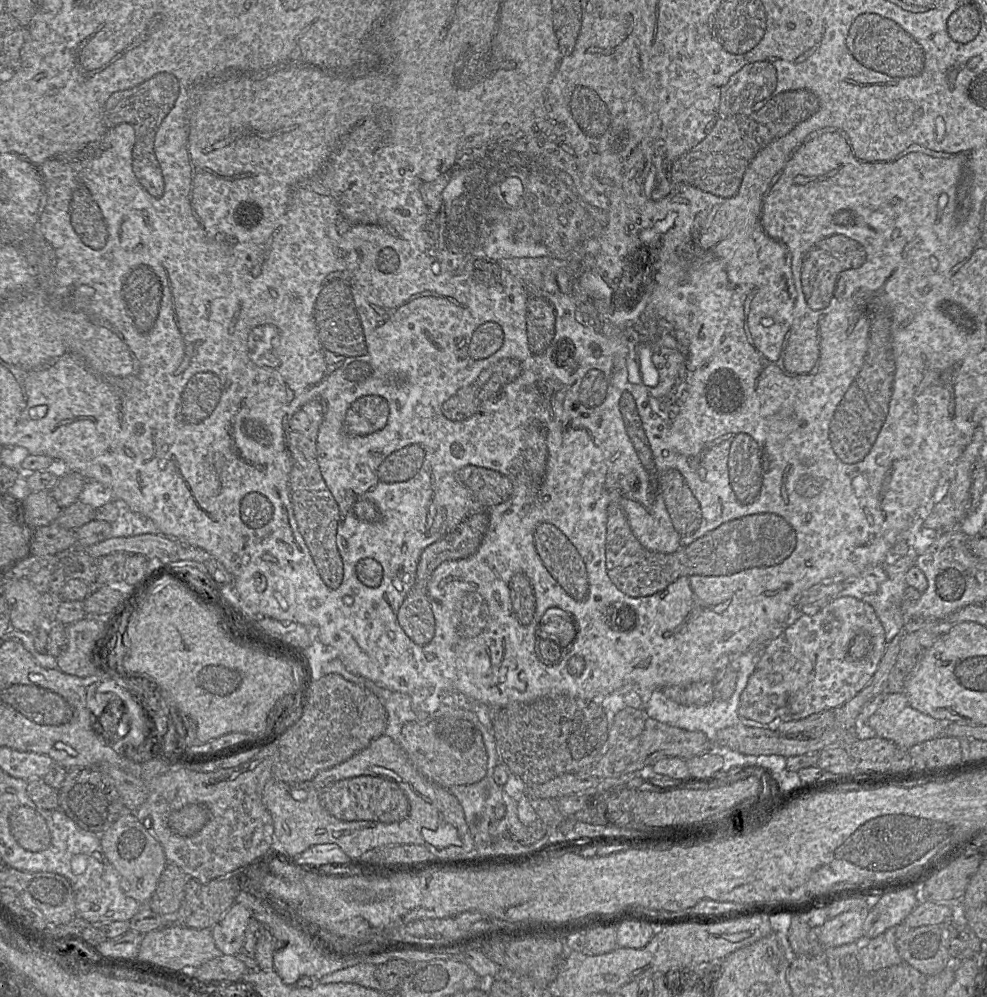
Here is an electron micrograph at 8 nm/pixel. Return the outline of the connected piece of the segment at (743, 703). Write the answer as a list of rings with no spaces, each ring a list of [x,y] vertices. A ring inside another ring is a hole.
[[[838,597],[815,614],[800,616],[767,645],[741,694],[738,714],[740,718],[774,727],[778,722],[833,710],[854,698],[870,682],[886,644],[883,626],[868,603],[854,597]]]

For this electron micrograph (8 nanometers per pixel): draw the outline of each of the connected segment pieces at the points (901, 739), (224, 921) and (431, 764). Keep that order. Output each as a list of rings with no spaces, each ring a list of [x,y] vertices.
[[[903,692],[884,694],[880,706],[867,721],[867,725],[873,730],[873,737],[890,741],[896,745],[897,749],[909,749],[924,741],[944,737],[946,723],[951,722],[932,718],[912,708]]]
[[[235,902],[211,928],[215,945],[223,954],[235,955],[240,952],[250,918],[247,908]]]
[[[446,716],[431,721],[410,721],[403,725],[399,735],[399,745],[414,767],[429,781],[450,788],[458,785],[471,785],[482,780],[487,773],[487,752],[479,728],[469,720]]]

